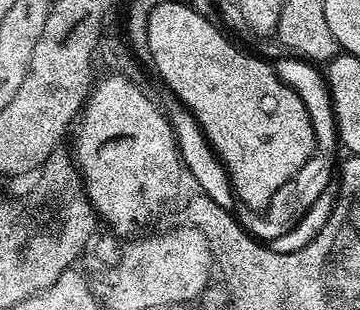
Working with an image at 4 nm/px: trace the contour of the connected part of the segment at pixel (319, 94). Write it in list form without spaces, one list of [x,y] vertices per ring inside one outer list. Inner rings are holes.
[[[282,55],[282,58],[276,61],[276,68],[280,80],[289,89],[296,91],[296,95],[300,95],[300,99],[312,119],[314,150],[308,163],[304,163],[304,167],[300,167],[300,171],[296,171],[296,175],[292,175],[292,179],[288,179],[288,183],[284,183],[284,187],[280,191],[276,191],[276,195],[272,195],[264,212],[245,207],[237,210],[238,224],[251,237],[263,243],[274,243],[277,237],[292,232],[309,215],[310,208],[325,195],[326,188],[329,185],[331,188],[336,177],[336,166],[340,161],[340,156],[338,157],[338,149],[340,153],[338,121],[334,119],[334,103],[330,100],[330,90],[319,66],[293,55]]]

